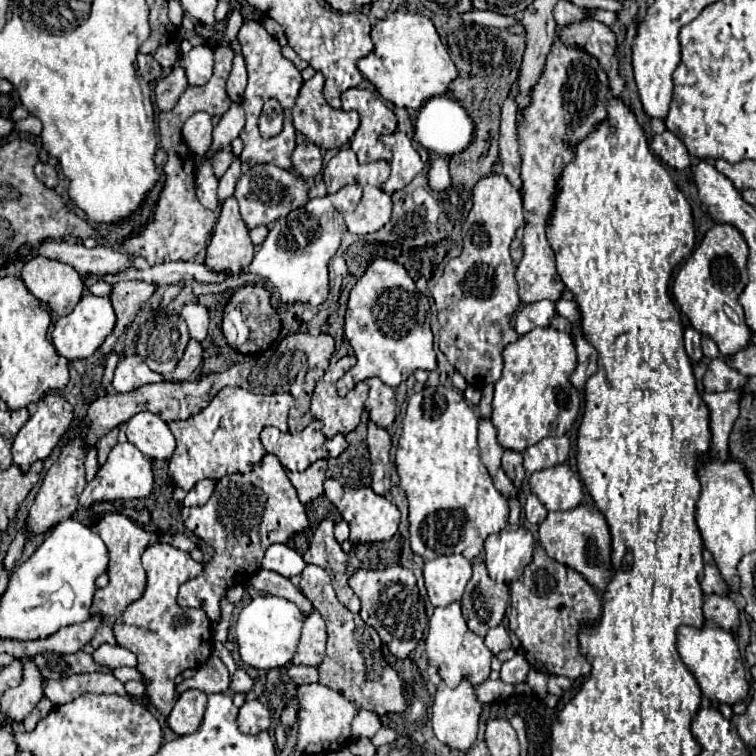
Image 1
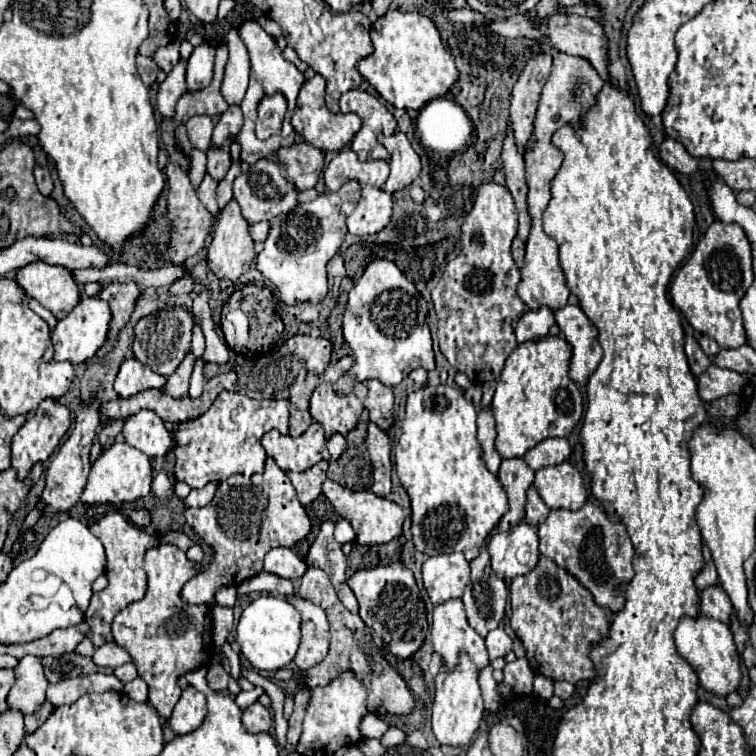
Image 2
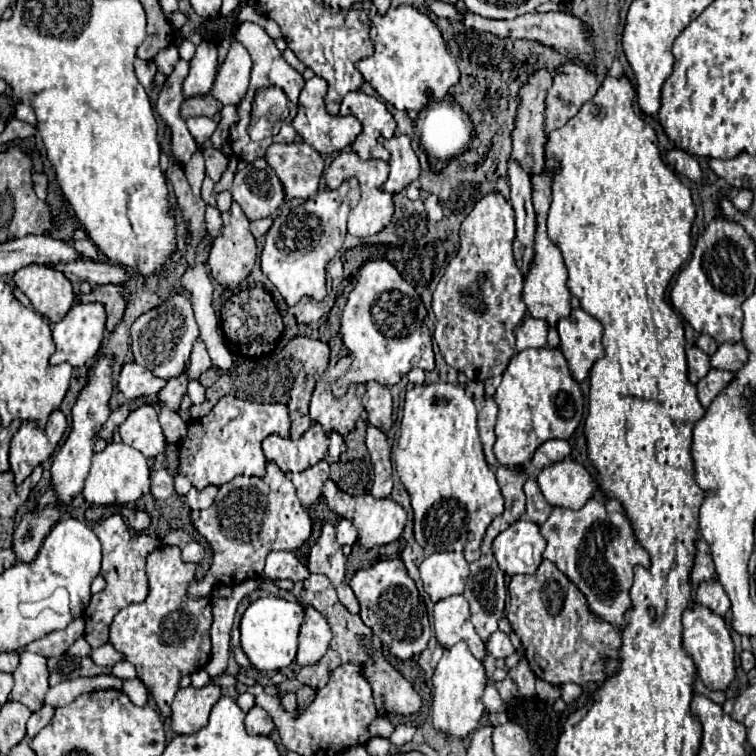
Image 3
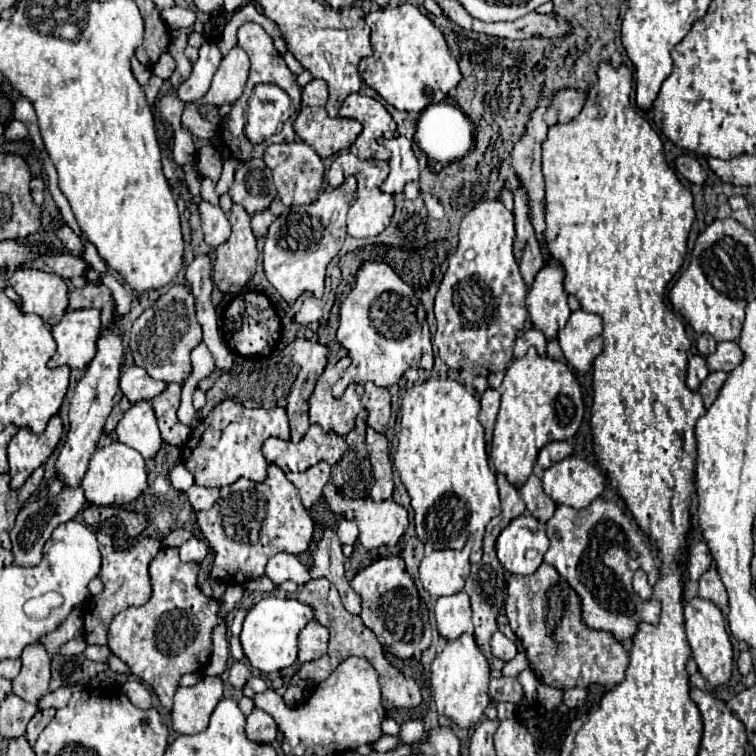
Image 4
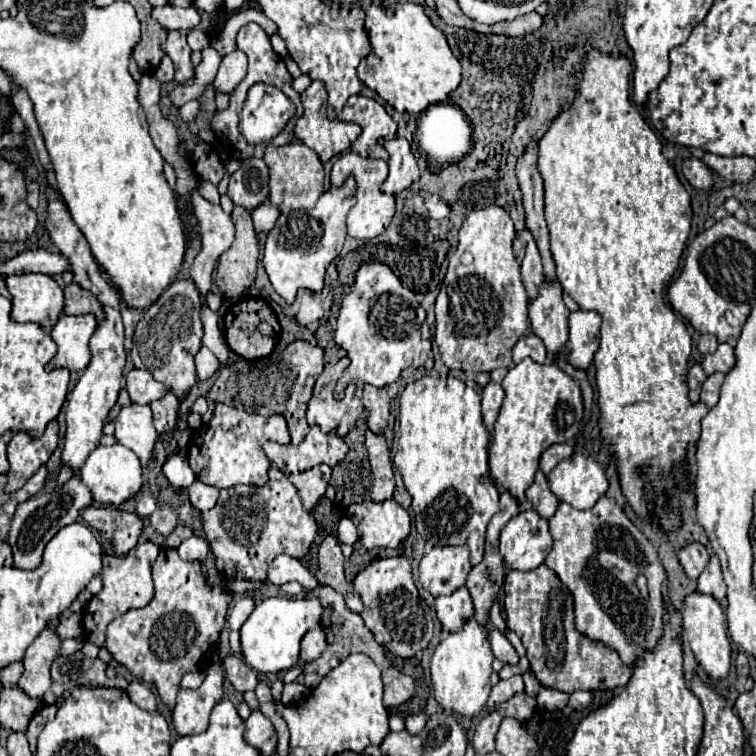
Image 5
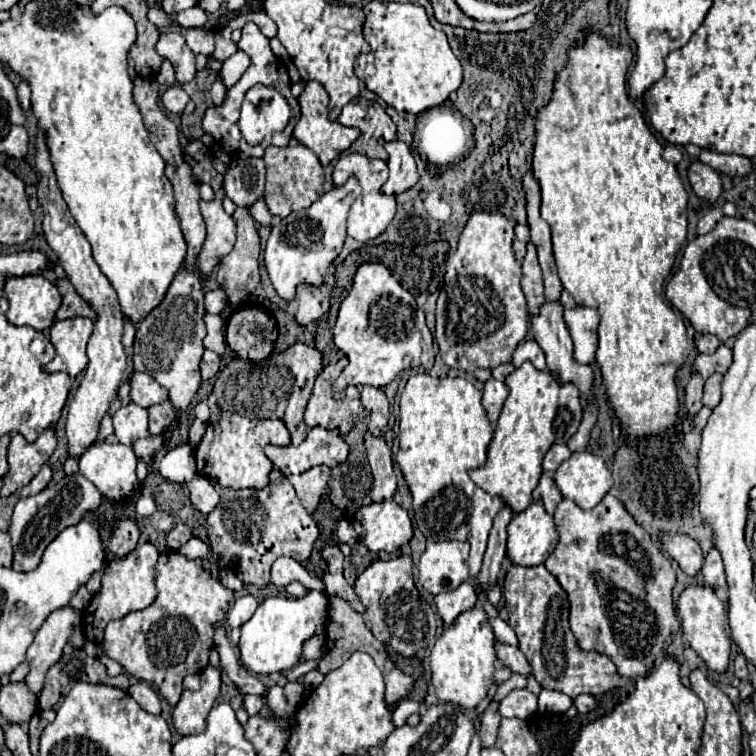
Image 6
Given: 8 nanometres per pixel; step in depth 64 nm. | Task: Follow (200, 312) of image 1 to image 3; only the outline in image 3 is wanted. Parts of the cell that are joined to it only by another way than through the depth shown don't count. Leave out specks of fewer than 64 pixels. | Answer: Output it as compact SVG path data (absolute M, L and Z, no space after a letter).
M198 340L192 348L192 358L190 358L190 364L188 364L188 382L192 380L198 380L206 370L212 368L212 360L210 356L206 354L206 346L202 340Z

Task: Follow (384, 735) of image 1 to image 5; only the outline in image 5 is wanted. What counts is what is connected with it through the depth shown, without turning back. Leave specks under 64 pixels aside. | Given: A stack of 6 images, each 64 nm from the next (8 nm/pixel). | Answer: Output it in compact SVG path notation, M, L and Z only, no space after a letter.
M422 712L410 714L410 716L406 718L406 728L408 728L412 734L418 734L418 732L424 728L424 724L426 724L426 714L422 714Z

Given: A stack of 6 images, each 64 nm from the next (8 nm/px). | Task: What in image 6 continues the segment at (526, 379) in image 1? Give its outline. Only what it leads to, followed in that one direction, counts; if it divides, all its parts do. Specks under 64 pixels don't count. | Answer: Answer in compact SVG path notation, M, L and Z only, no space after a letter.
M530 362L516 368L506 378L506 384L510 394L488 446L486 462L478 470L470 470L470 478L482 490L500 496L514 514L520 514L530 506L532 492L542 476L542 458L548 448L558 442L568 442L568 438L578 430L582 420L582 404L574 384L560 386L550 372L540 372Z

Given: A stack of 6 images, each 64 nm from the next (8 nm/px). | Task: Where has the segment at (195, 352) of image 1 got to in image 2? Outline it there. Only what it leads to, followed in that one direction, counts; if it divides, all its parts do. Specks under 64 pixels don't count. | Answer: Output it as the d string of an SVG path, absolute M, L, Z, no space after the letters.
M192 352L182 360L182 364L178 366L178 370L168 378L164 392L168 392L168 396L176 396L176 398L184 398L188 394L188 382L190 382L190 374L194 368L196 358L192 356Z

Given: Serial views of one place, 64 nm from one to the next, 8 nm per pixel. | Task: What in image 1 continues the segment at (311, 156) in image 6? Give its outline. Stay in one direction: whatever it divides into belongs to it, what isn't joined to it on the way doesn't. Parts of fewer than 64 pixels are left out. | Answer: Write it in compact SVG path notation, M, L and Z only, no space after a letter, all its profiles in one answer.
M302 142L294 148L292 156L292 170L296 176L300 176L306 182L314 182L314 178L322 170L322 150L316 144Z

